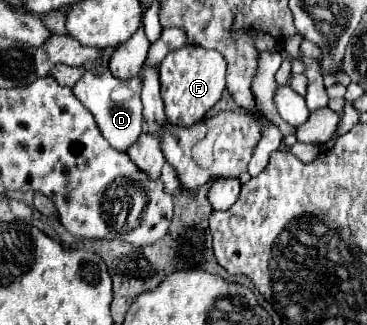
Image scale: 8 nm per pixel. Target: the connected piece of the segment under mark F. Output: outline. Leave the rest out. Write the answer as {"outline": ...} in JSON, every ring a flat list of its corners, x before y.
{"outline":[[188,44,180,50,170,52,160,62,160,86,166,108,166,120,176,126,194,126,196,122,200,122,208,114,208,110,222,98,226,86,224,72,226,62,216,50,206,50]]}

